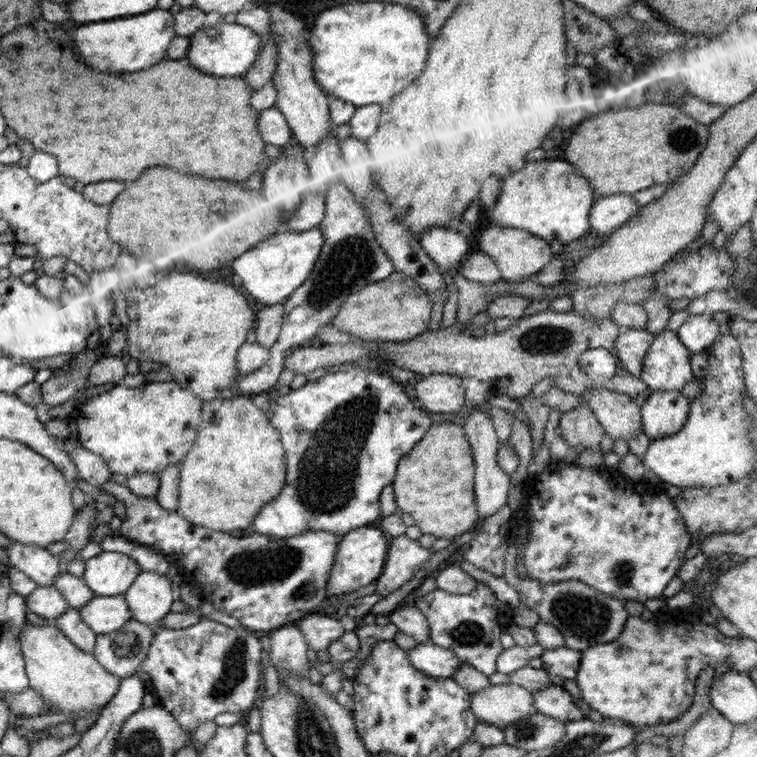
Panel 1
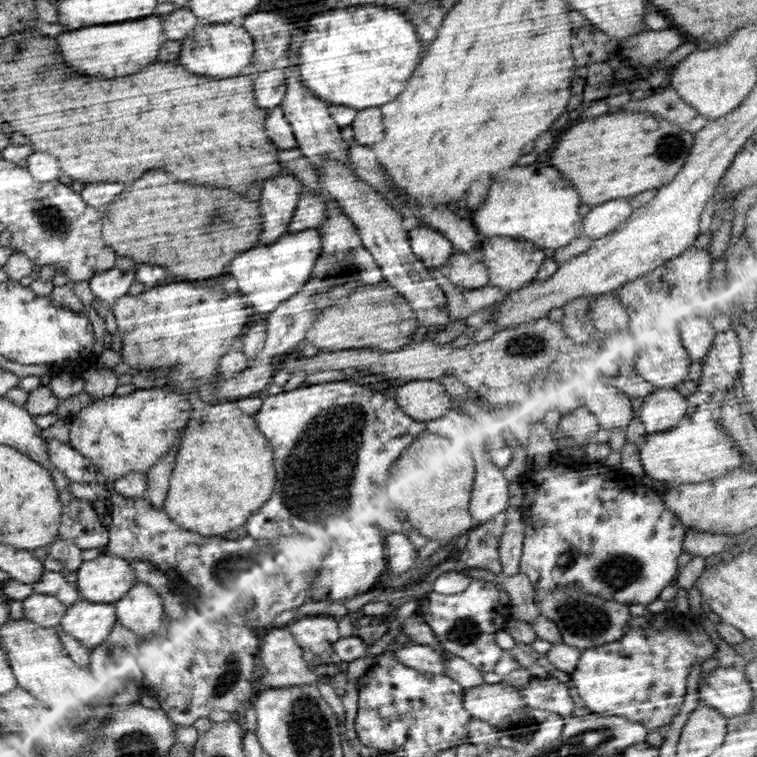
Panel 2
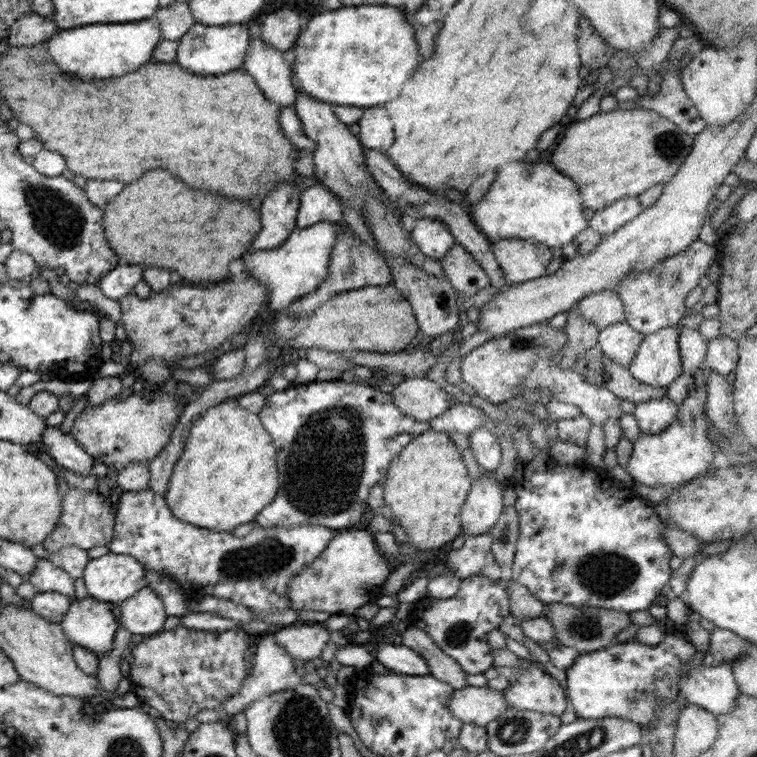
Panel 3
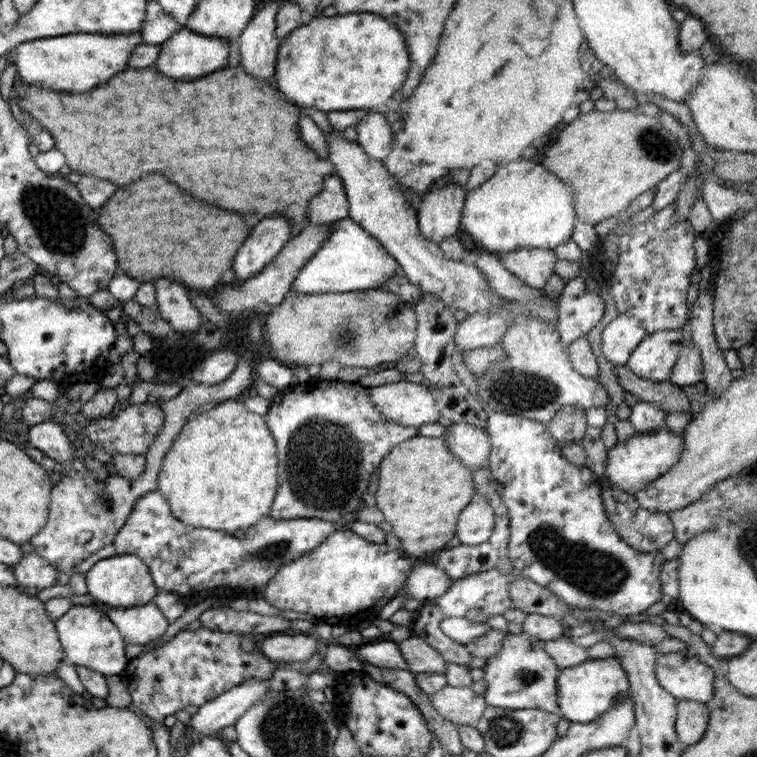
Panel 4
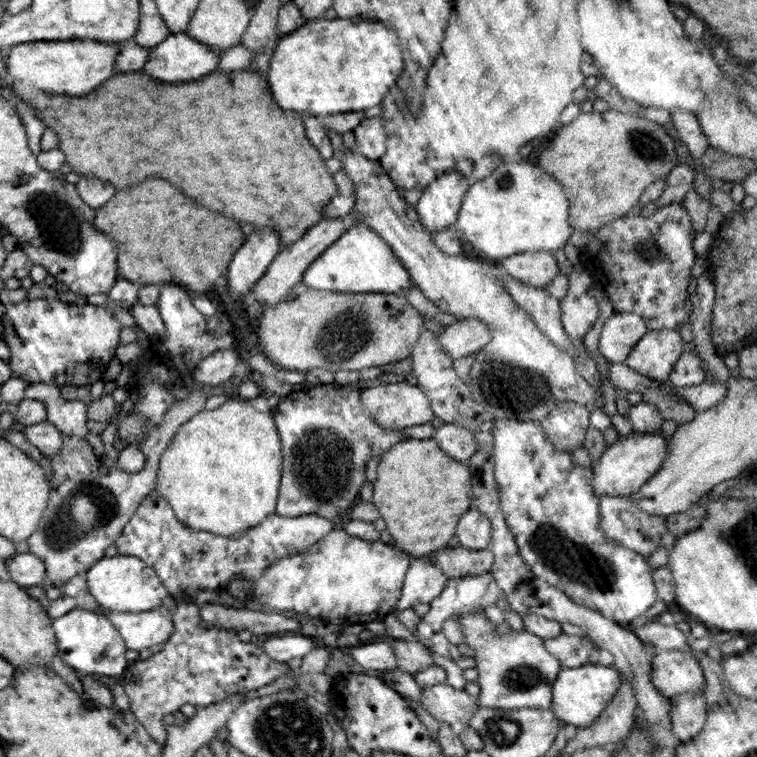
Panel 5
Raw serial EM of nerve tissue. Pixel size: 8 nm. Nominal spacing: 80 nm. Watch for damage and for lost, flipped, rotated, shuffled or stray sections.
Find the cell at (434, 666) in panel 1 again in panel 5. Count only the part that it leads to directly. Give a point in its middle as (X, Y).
(371, 655)

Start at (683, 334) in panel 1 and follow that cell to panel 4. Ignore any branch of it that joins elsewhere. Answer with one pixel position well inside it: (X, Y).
(688, 370)

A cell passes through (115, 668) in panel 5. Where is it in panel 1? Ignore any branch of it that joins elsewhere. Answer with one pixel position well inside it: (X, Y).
(106, 614)

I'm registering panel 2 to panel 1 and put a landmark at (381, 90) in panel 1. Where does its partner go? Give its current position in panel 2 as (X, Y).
(381, 91)

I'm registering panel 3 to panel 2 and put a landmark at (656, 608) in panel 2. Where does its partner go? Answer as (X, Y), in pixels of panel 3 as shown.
(651, 611)

